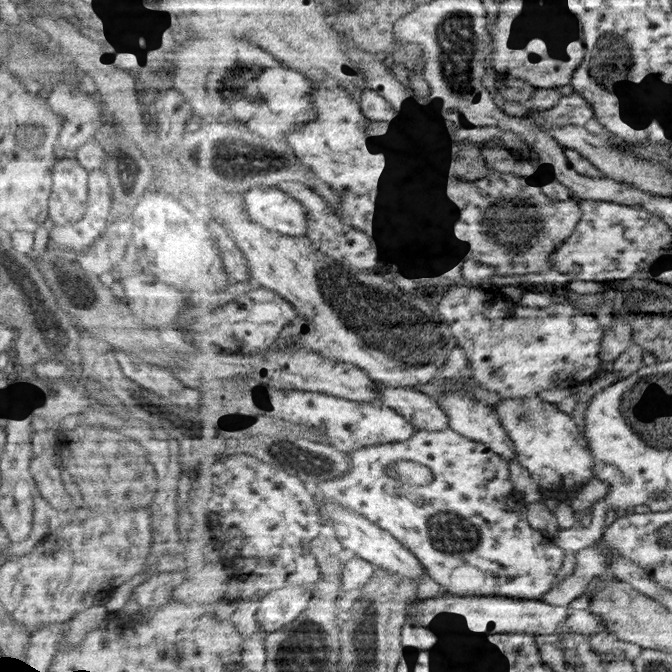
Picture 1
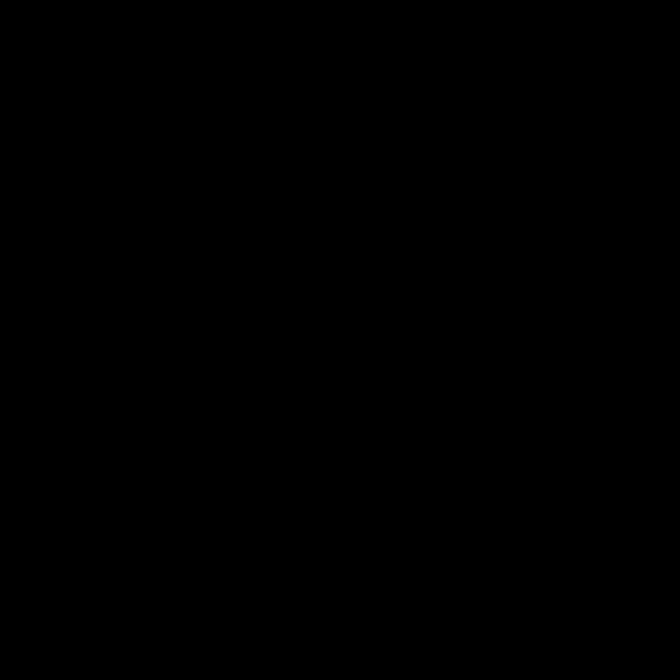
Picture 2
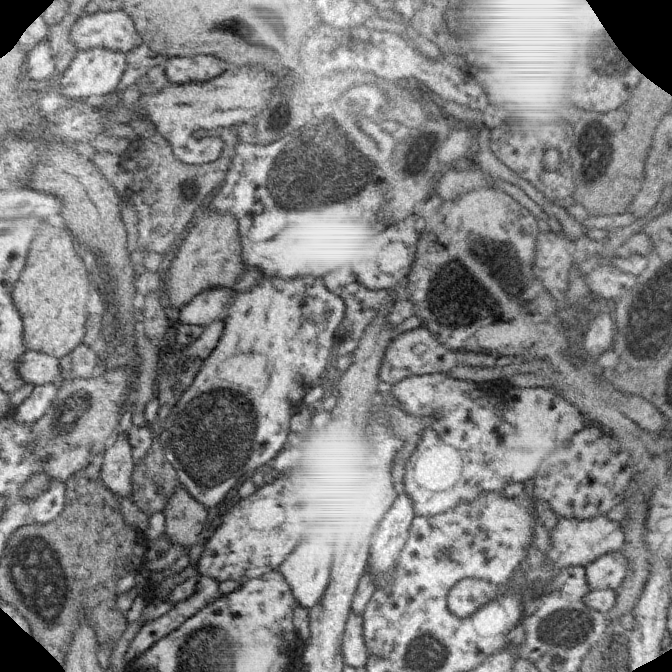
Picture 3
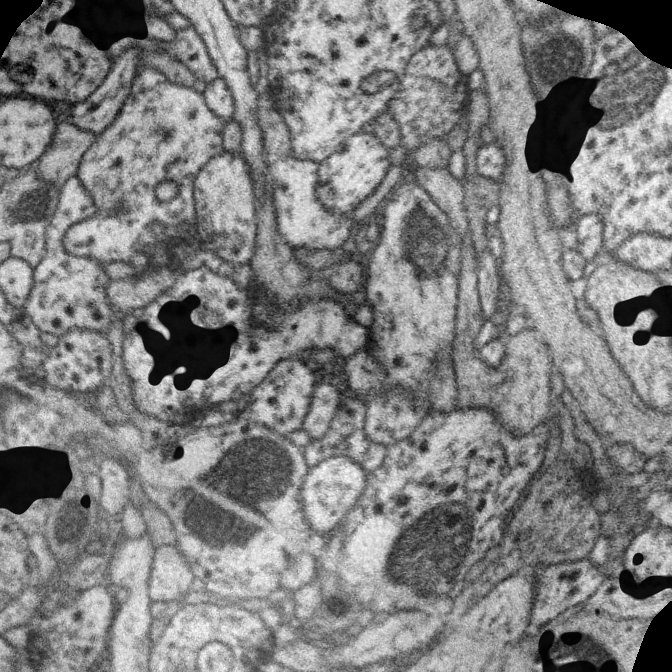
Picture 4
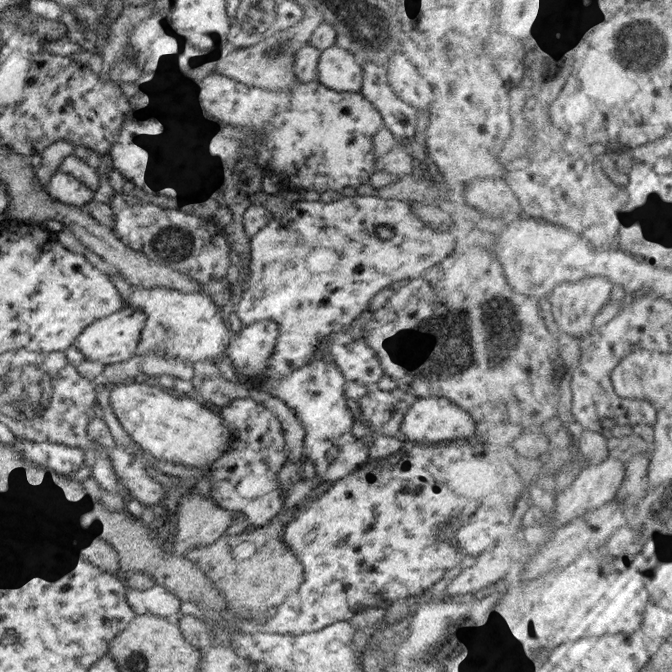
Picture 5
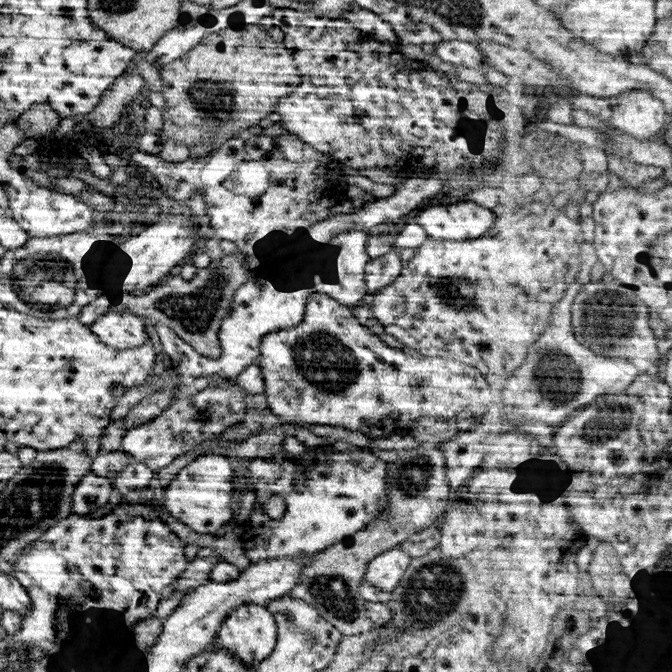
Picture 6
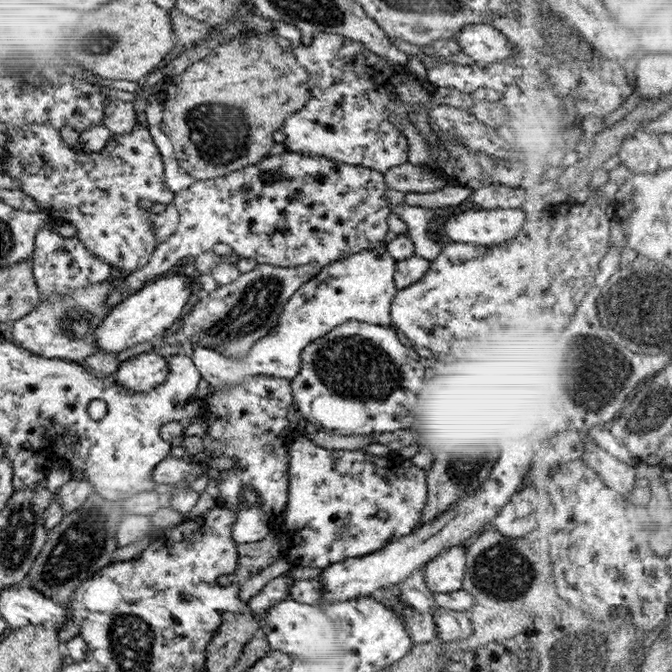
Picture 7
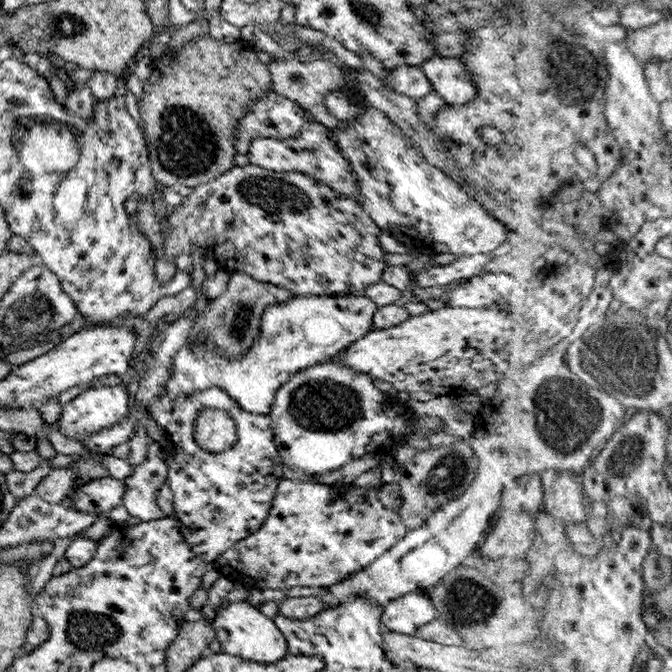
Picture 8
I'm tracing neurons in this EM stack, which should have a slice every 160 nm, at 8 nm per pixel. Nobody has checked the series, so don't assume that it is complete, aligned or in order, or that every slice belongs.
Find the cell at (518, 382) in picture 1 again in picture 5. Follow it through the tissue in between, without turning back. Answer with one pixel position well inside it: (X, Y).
(110, 340)

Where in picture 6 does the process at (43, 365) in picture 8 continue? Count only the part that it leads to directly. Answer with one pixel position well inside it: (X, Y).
(141, 261)

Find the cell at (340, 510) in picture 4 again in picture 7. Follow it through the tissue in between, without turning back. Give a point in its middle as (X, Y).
(491, 228)

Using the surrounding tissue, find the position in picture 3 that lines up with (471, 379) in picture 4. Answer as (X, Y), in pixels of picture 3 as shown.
(228, 310)

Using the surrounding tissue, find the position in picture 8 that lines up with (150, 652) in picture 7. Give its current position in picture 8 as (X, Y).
(105, 657)

